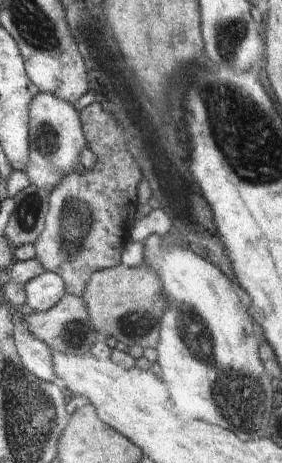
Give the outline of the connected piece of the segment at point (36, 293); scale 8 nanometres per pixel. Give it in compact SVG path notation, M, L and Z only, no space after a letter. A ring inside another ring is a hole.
M51 270L24 284L25 303L35 312L46 312L66 294L63 280Z

